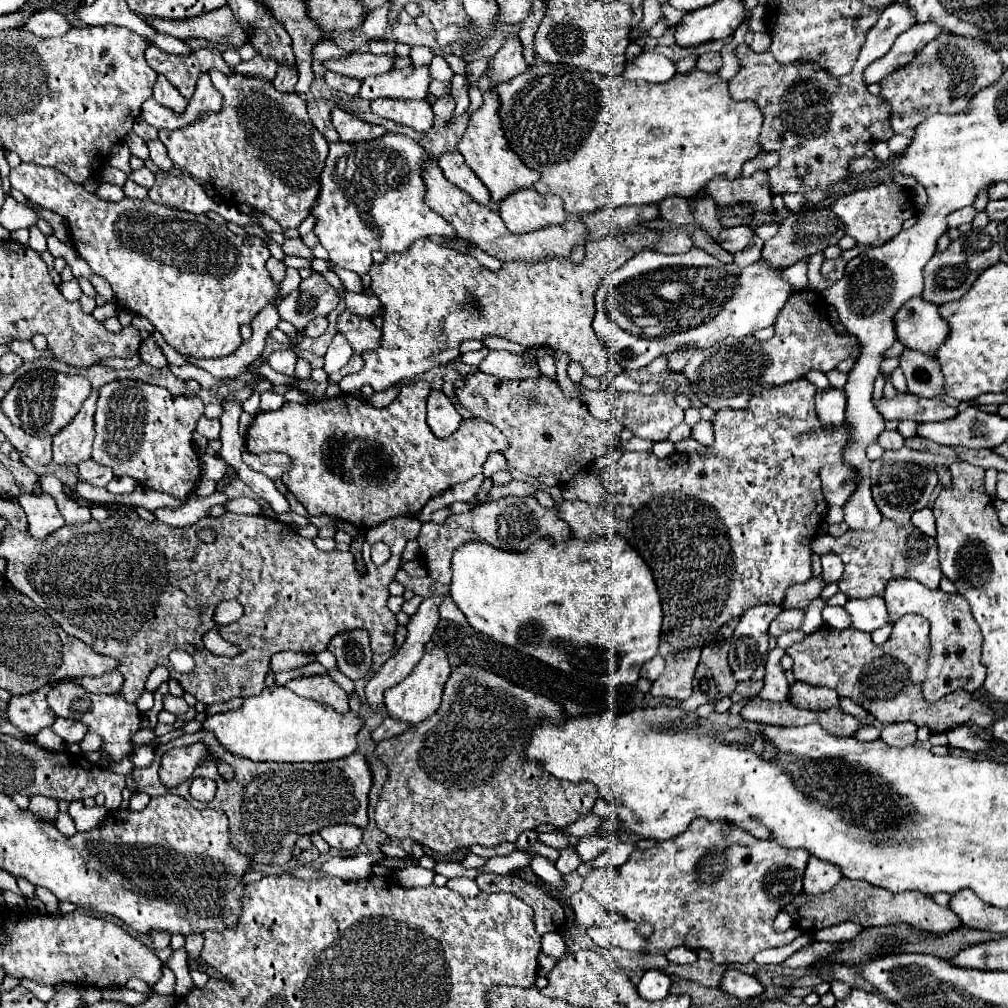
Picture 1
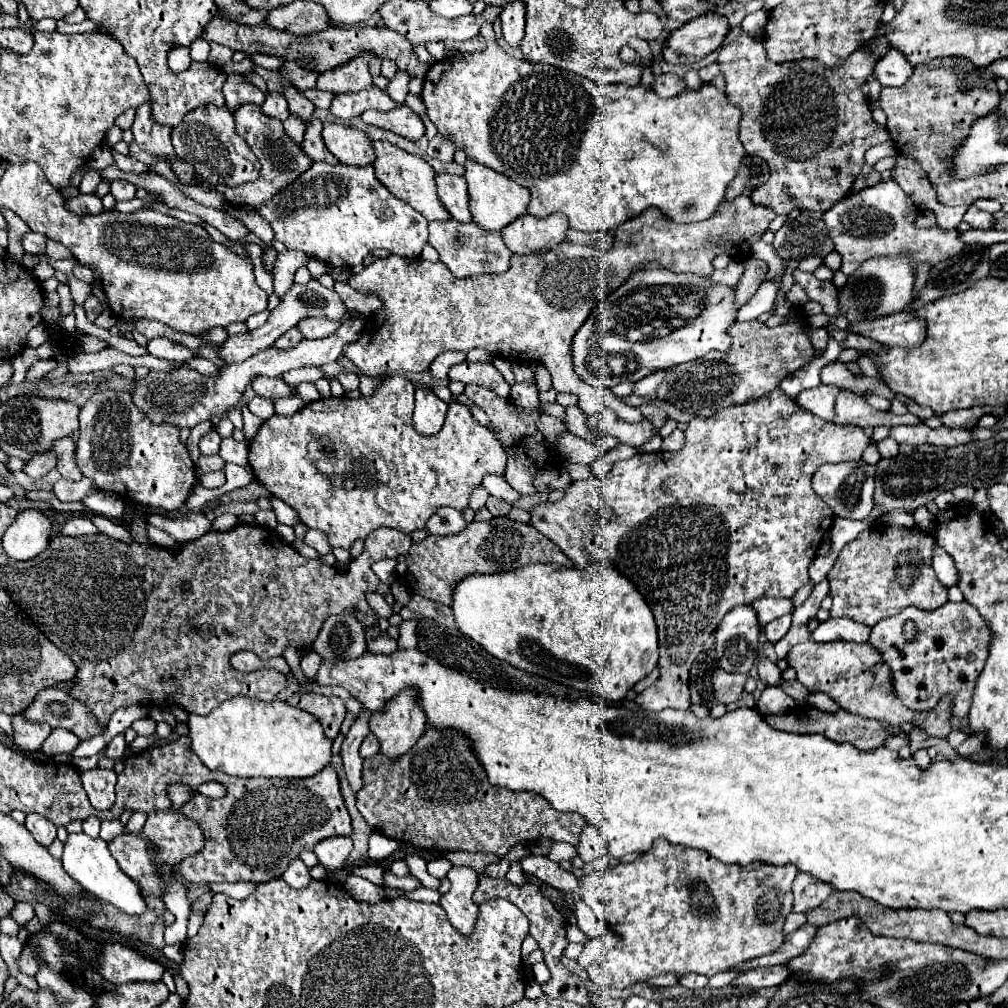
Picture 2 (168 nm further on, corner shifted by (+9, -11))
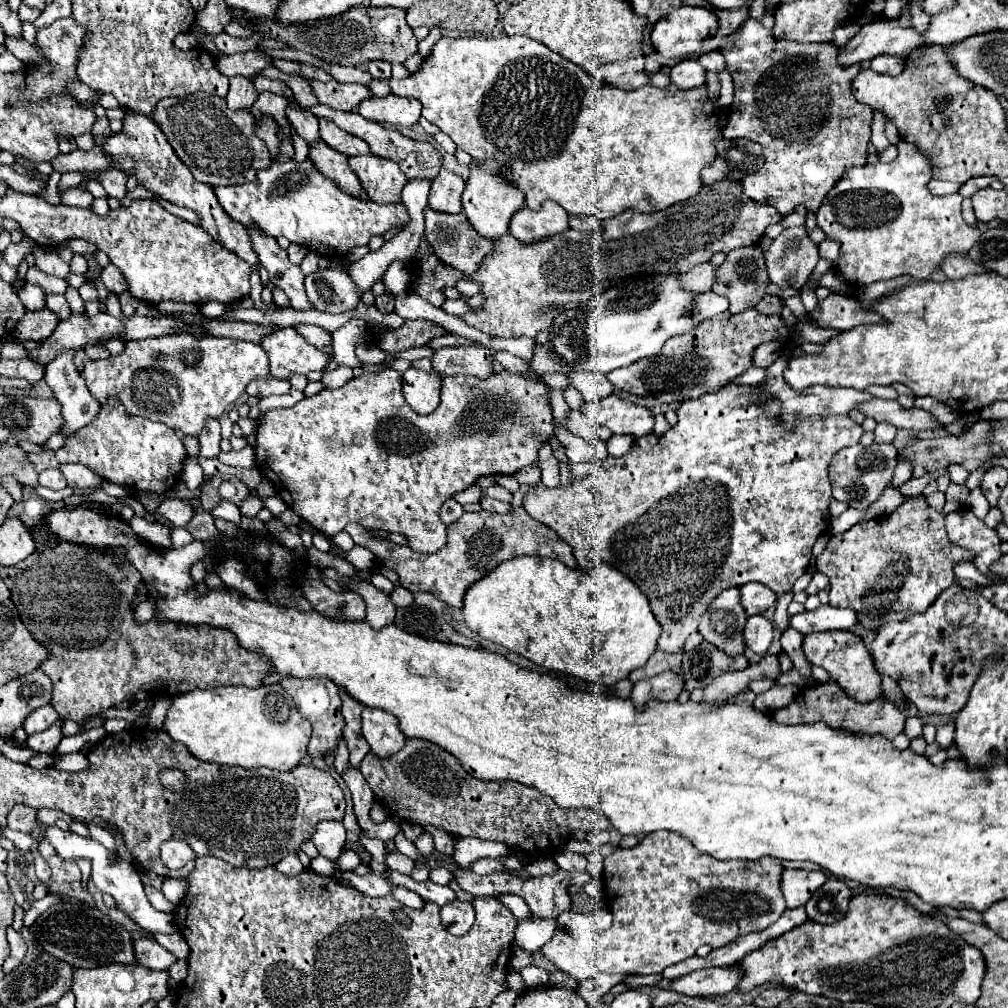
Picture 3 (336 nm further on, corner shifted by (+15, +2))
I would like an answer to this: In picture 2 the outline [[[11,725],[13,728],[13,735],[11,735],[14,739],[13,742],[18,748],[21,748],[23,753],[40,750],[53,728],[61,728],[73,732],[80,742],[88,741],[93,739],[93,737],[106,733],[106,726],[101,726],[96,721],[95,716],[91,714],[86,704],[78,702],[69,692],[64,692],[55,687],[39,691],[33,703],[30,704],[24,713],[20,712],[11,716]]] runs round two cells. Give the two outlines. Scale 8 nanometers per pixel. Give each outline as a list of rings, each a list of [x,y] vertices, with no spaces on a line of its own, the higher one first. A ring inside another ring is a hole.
[[[55,687],[39,691],[24,714],[28,720],[71,731],[80,742],[106,733],[106,726],[96,721],[86,704]]]
[[[23,712],[11,716],[14,743],[21,752],[29,753],[40,750],[44,741],[50,736],[53,727],[44,722],[28,720]]]

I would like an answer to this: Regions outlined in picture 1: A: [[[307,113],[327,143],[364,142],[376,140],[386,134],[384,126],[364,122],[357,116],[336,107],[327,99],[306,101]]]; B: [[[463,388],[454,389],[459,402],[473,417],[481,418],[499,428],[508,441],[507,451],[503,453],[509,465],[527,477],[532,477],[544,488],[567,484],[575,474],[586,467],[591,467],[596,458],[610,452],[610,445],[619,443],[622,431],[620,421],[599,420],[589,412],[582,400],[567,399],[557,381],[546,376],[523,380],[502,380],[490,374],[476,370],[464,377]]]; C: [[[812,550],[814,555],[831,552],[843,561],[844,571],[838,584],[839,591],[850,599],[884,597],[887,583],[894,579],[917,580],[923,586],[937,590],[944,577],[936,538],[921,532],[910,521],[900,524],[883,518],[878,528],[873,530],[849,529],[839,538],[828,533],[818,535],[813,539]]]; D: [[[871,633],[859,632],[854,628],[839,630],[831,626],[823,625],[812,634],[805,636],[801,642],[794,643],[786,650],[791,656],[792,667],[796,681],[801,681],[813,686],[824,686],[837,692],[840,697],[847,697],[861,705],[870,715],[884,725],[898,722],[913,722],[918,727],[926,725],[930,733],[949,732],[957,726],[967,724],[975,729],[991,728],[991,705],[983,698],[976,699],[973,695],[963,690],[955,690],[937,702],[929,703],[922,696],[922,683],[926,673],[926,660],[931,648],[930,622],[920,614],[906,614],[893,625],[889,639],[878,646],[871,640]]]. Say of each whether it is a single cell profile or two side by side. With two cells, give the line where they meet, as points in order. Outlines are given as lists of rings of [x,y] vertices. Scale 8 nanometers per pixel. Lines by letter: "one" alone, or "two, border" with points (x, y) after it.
A: two, border (336, 107), (330, 112), (330, 117), (332, 126), (340, 140)
B: one
C: one
D: one

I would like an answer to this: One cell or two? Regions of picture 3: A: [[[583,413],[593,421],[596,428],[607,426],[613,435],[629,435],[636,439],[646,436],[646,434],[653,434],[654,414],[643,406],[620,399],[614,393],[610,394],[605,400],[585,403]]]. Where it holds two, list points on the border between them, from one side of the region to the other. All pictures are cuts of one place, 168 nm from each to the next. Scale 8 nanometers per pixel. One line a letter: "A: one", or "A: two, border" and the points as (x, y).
A: one

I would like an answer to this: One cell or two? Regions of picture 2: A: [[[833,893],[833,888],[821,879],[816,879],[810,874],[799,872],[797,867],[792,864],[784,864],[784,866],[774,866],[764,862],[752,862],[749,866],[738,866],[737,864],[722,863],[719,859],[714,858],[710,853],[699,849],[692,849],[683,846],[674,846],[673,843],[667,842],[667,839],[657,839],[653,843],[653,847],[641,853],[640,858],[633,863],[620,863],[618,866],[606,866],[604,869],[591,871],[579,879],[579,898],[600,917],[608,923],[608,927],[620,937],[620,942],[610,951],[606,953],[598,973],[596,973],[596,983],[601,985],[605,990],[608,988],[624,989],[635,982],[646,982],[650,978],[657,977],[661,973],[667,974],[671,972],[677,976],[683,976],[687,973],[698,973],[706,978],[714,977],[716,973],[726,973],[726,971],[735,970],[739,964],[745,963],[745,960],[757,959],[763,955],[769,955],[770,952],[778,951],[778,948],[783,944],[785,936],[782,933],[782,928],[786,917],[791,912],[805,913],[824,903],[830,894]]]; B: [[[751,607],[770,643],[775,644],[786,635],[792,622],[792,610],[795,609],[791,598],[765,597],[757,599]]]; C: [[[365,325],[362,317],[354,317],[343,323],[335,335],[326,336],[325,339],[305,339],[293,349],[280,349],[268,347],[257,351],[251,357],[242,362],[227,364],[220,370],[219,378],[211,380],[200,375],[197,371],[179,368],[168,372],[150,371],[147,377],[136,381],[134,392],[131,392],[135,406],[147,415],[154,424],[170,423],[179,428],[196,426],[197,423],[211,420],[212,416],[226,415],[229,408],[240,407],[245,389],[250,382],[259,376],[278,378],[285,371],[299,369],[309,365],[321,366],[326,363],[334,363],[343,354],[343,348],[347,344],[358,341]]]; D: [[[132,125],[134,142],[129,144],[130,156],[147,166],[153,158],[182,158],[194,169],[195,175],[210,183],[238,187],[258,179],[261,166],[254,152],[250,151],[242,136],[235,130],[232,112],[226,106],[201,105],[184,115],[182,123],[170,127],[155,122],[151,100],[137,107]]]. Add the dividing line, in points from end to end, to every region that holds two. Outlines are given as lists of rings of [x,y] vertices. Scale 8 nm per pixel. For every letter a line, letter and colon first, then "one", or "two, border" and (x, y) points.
A: two, border (799, 872), (795, 875), (791, 884), (793, 911)
B: two, border (790, 614), (774, 618), (763, 627)
C: one
D: two, border (172, 128), (170, 142), (177, 157)

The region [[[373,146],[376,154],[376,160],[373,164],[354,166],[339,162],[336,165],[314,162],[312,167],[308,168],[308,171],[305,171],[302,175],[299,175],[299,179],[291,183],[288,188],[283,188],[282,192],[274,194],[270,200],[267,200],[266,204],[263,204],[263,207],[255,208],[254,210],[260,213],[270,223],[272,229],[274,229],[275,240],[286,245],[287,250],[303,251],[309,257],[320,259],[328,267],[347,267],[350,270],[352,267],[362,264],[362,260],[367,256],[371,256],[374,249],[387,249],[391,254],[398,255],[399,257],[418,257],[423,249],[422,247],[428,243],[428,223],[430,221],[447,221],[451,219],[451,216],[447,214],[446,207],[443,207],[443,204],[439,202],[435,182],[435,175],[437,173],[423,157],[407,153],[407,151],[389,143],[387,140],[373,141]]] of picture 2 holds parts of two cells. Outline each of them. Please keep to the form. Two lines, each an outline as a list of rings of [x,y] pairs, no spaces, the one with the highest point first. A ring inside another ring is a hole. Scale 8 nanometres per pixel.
[[[387,140],[373,141],[376,160],[374,161],[374,169],[376,178],[382,182],[382,186],[386,186],[391,194],[400,199],[400,201],[410,205],[412,209],[420,212],[424,218],[430,221],[447,221],[451,216],[447,214],[446,207],[439,202],[437,194],[435,169],[424,160],[423,157],[407,153],[407,151],[400,149],[389,143]]]
[[[314,162],[308,171],[299,175],[298,180],[274,194],[263,207],[254,210],[270,223],[275,240],[286,245],[287,250],[303,251],[309,257],[320,259],[328,267],[347,267],[351,270],[362,264],[365,257],[371,256],[374,249],[387,249],[399,257],[418,257],[422,247],[428,243],[427,219],[382,186],[376,178],[374,164],[354,166],[339,162],[336,165]]]

